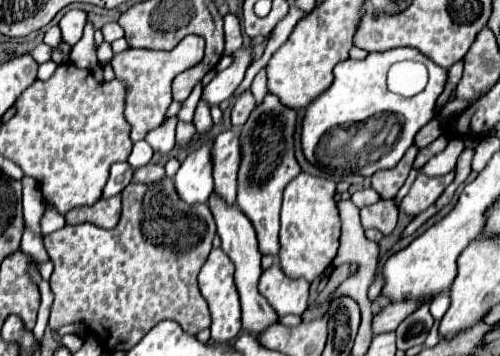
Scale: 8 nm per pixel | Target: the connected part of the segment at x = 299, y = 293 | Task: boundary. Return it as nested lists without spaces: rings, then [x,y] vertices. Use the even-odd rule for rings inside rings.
[[[277,260],[261,274],[259,292],[279,316],[301,316],[309,304],[309,282],[305,278],[287,278]]]

